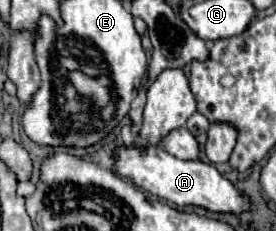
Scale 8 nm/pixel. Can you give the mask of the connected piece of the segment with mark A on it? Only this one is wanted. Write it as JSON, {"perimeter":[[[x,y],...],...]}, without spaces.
{"perimeter":[[[147,146],[145,150],[133,148],[117,148],[115,150],[115,172],[119,176],[131,178],[137,186],[145,192],[151,192],[171,204],[177,206],[199,206],[211,212],[225,212],[225,214],[243,214],[251,208],[251,198],[243,194],[233,182],[217,172],[213,164],[205,164],[201,160],[179,160],[171,156],[161,146]]]}

